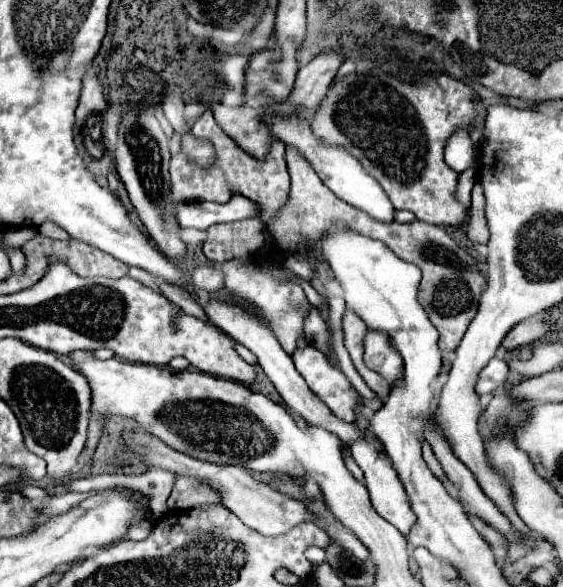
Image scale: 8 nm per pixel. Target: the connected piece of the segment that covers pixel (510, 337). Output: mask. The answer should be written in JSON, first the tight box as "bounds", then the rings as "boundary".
{"bounds":[502,316,546,350],"boundary":[[[532,316],[528,320],[522,320],[520,324],[516,324],[508,334],[506,338],[502,340],[502,348],[506,350],[514,350],[518,346],[524,346],[524,344],[530,344],[532,340],[540,338],[546,334],[546,322],[540,318],[540,316]]]}

